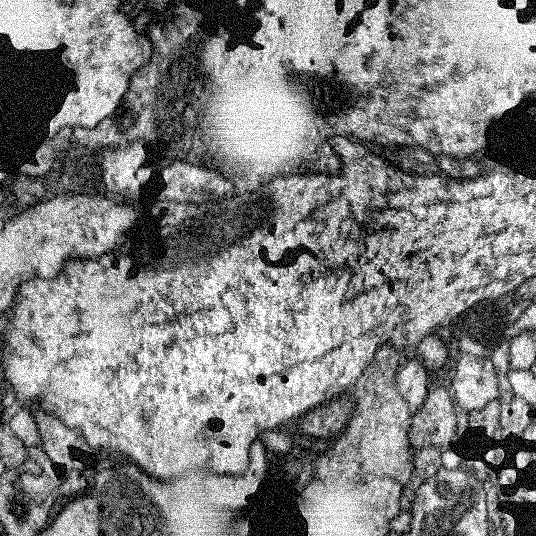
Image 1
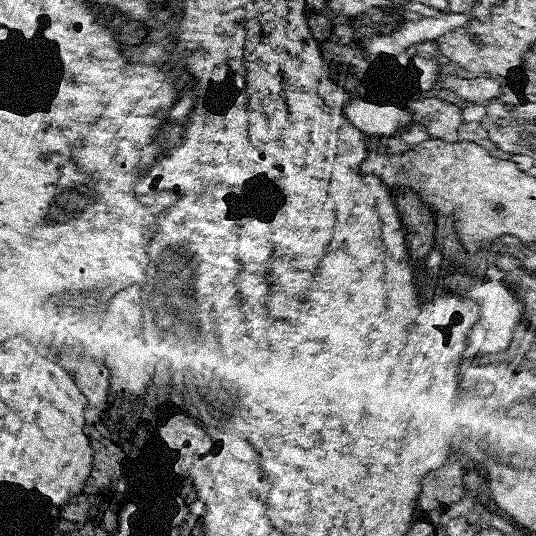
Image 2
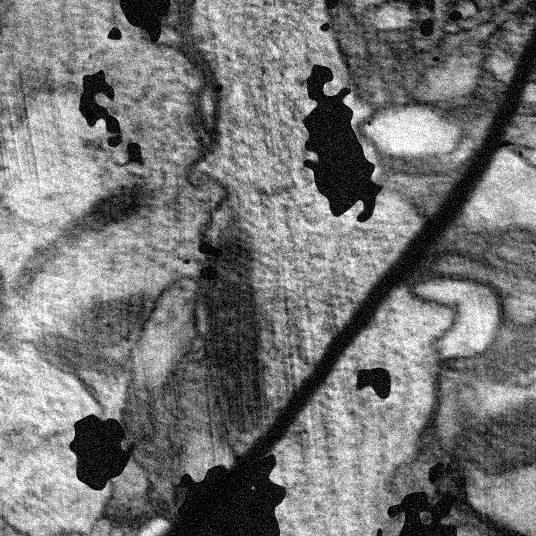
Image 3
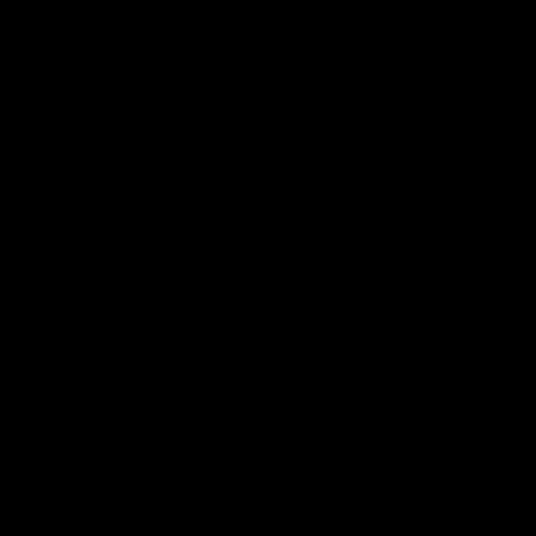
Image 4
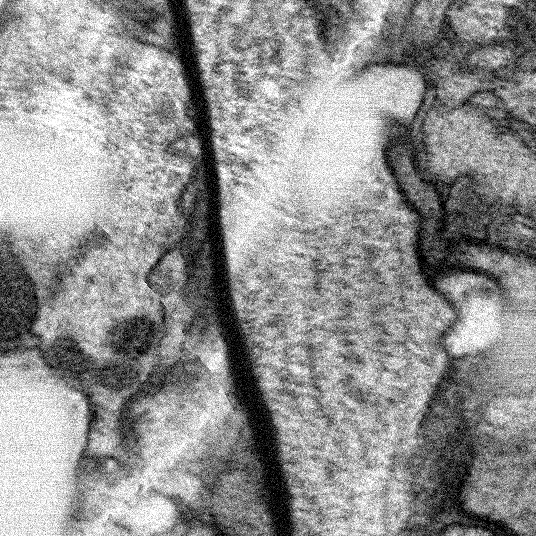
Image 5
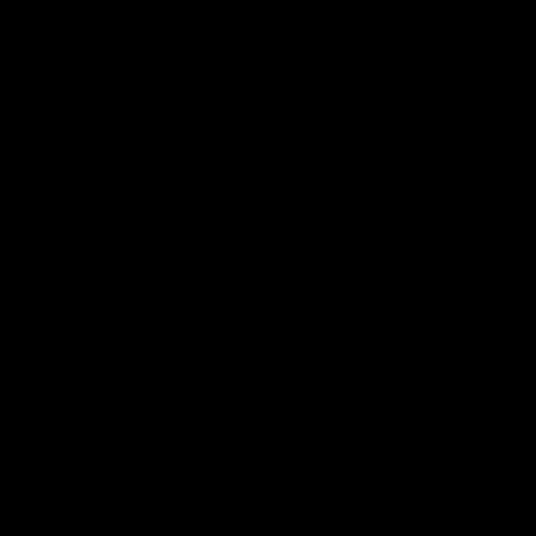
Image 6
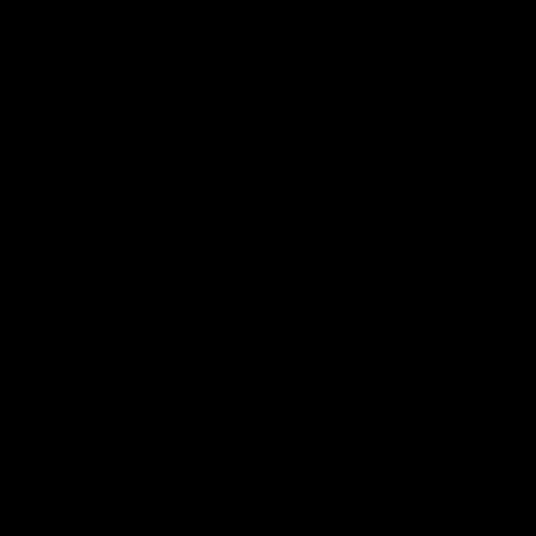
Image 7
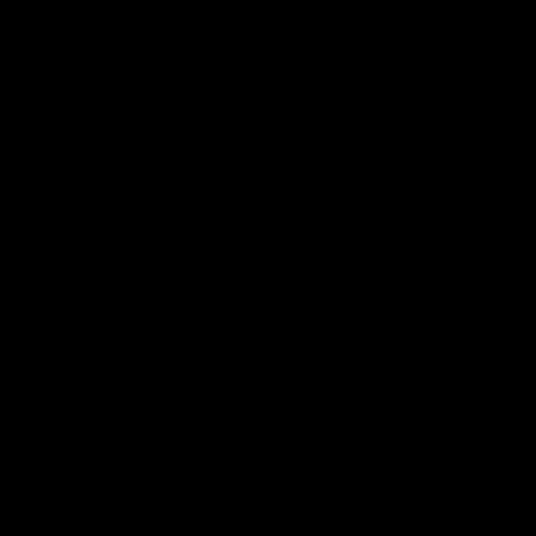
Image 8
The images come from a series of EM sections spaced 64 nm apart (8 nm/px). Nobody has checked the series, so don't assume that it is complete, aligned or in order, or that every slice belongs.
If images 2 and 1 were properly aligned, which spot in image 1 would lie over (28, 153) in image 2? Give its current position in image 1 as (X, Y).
(337, 43)

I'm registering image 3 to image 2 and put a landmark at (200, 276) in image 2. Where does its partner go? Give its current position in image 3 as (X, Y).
(252, 272)

